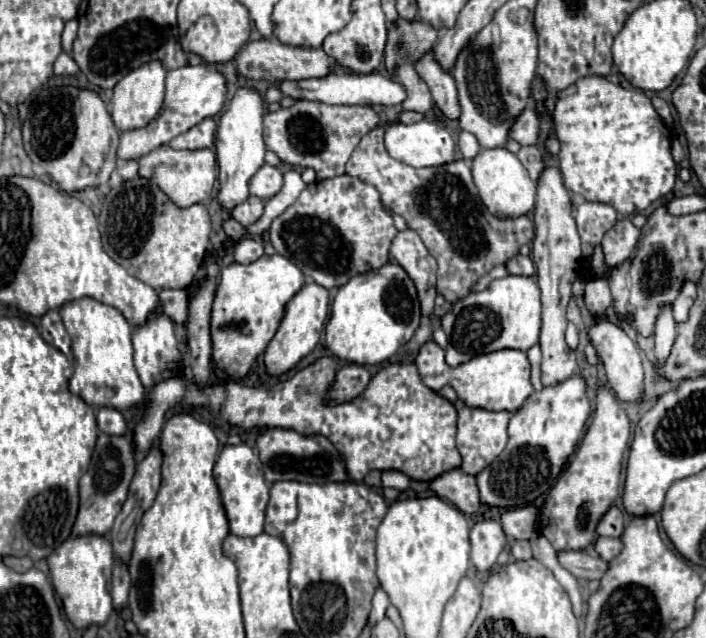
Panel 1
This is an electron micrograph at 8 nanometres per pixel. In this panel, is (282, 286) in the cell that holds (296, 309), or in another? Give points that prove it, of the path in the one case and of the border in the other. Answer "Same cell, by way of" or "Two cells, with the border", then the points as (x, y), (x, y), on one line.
Two cells, with the border (261, 358), (265, 353), (268, 343), (276, 335), (282, 319), (284, 319), (286, 305), (309, 280)

